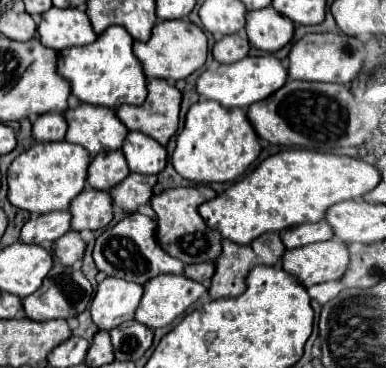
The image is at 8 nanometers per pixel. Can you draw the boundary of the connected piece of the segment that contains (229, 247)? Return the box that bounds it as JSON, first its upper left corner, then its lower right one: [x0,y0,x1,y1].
[209,232,285,300]

